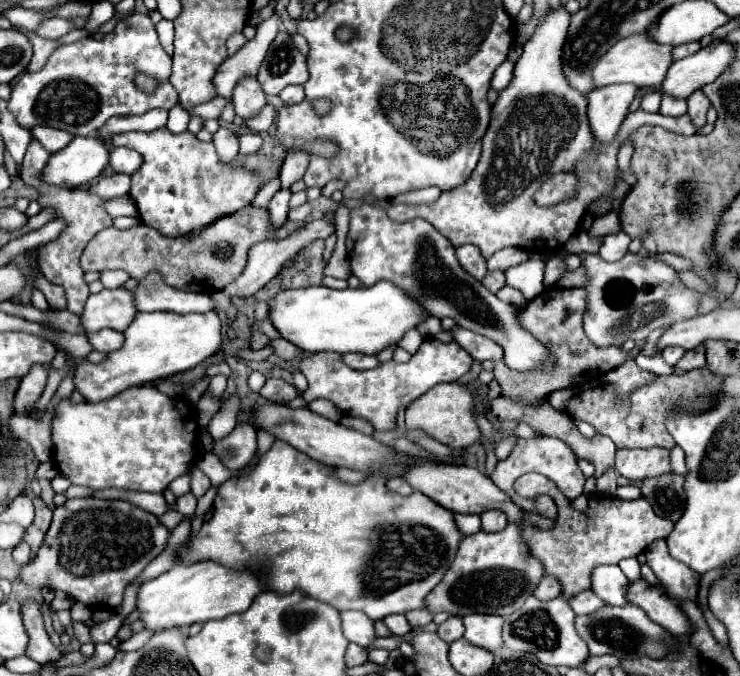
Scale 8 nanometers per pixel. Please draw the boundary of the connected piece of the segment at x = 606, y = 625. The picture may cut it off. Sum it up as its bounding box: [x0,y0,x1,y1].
[576,604,676,660]

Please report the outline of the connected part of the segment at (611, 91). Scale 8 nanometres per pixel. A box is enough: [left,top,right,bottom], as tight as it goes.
[588,84,632,142]

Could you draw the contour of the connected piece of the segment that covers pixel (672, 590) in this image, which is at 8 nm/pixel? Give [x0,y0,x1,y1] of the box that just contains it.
[646,540,700,600]

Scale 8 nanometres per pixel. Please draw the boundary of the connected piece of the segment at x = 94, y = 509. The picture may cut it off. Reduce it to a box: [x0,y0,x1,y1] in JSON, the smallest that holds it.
[20,498,170,608]

